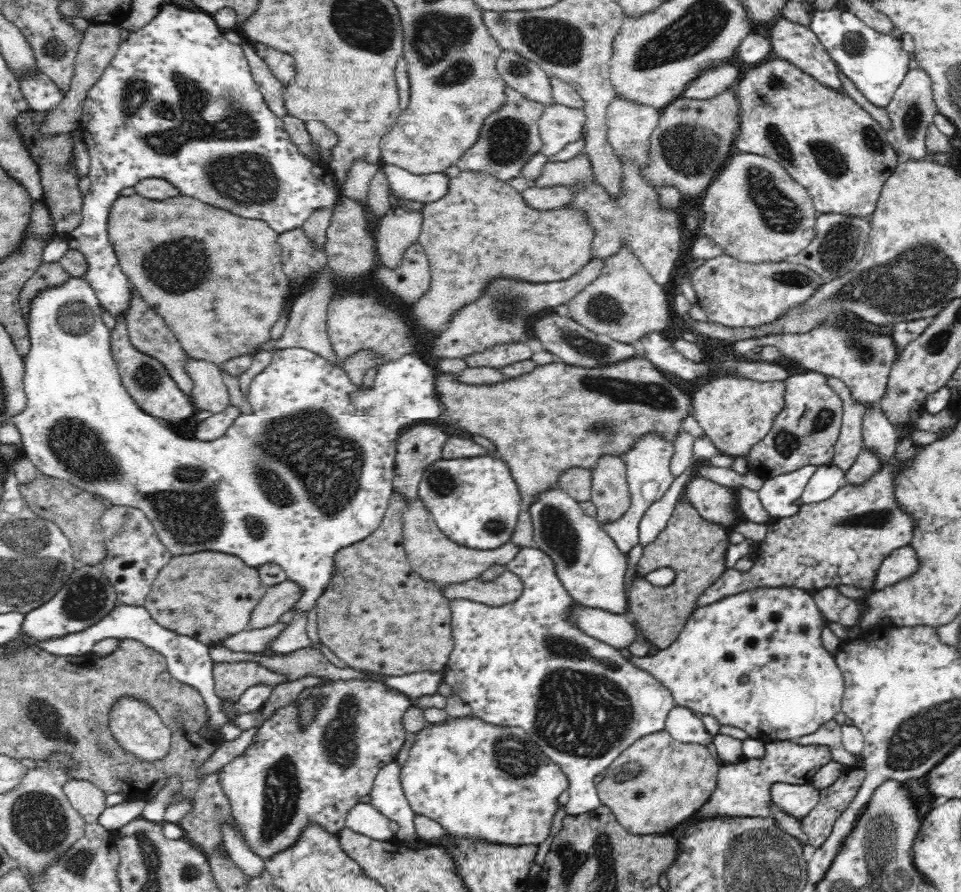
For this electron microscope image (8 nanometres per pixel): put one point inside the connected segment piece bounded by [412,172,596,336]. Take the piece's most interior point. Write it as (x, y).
(482, 229)

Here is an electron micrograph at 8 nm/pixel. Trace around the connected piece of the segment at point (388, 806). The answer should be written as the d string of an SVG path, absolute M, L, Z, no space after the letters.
M398 756L392 758L390 762L386 762L376 778L374 778L374 786L370 790L370 804L384 816L388 816L388 820L394 820L400 824L398 830L398 840L402 842L412 842L418 840L416 838L416 826L414 826L414 812L406 800L402 782L400 782L400 760Z

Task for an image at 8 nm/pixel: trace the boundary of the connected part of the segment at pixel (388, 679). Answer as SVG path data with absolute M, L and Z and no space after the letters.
M360 670L360 672L366 674L368 678L376 676L390 688L396 688L396 690L404 692L406 696L410 696L412 700L420 700L424 696L438 694L440 684L444 682L444 672L432 672L432 670L420 670L420 672L402 674L402 676L388 676L388 674L370 672L370 670Z

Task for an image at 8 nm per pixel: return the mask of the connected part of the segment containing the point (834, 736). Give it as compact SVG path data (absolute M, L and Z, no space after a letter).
M828 720L828 724L824 724L824 726L820 726L814 734L808 734L808 736L800 736L798 740L796 740L800 746L804 746L804 744L826 744L826 746L830 746L830 750L832 750L832 760L834 762L838 762L838 764L842 764L844 768L856 768L858 764L860 764L860 758L858 756L854 756L854 754L850 754L846 748L844 748L844 744L842 744L842 726L840 724L836 724L836 720Z

